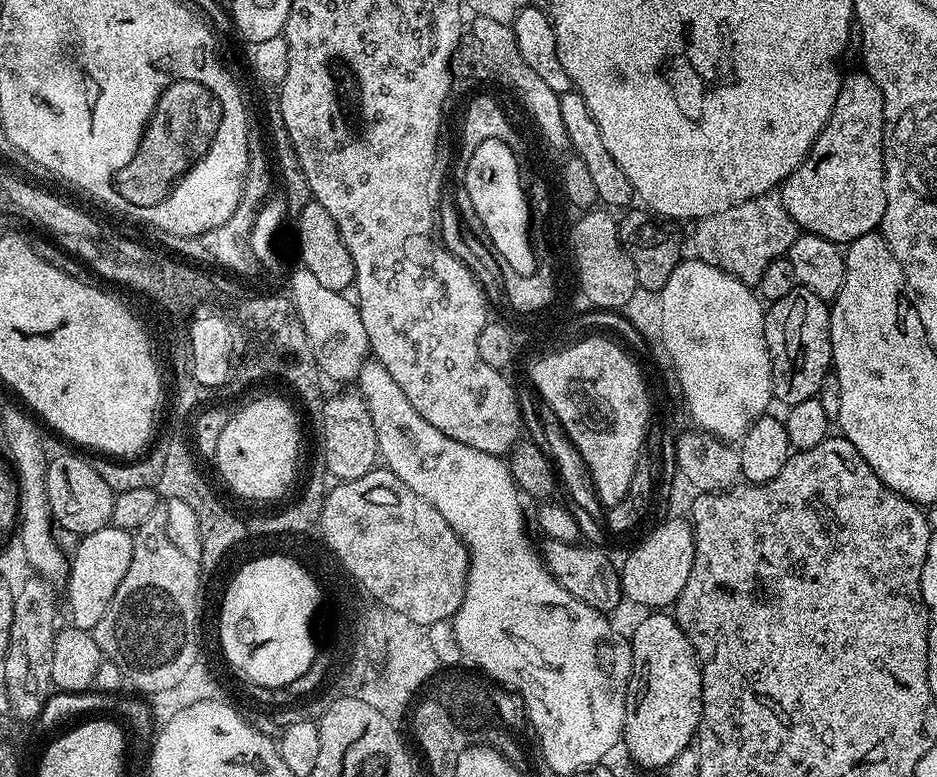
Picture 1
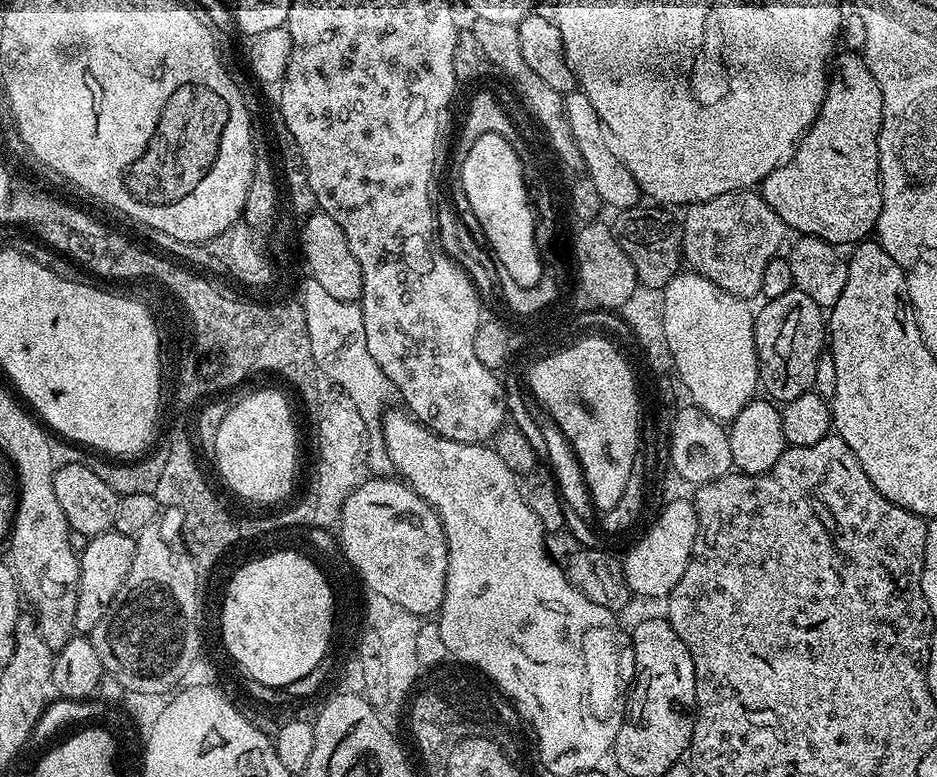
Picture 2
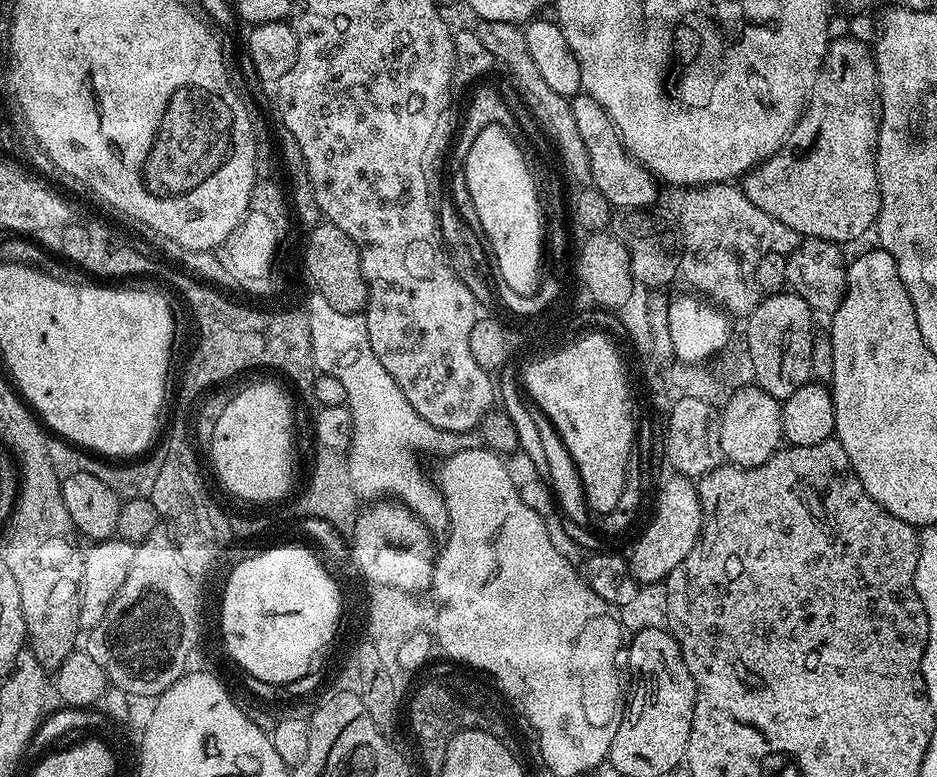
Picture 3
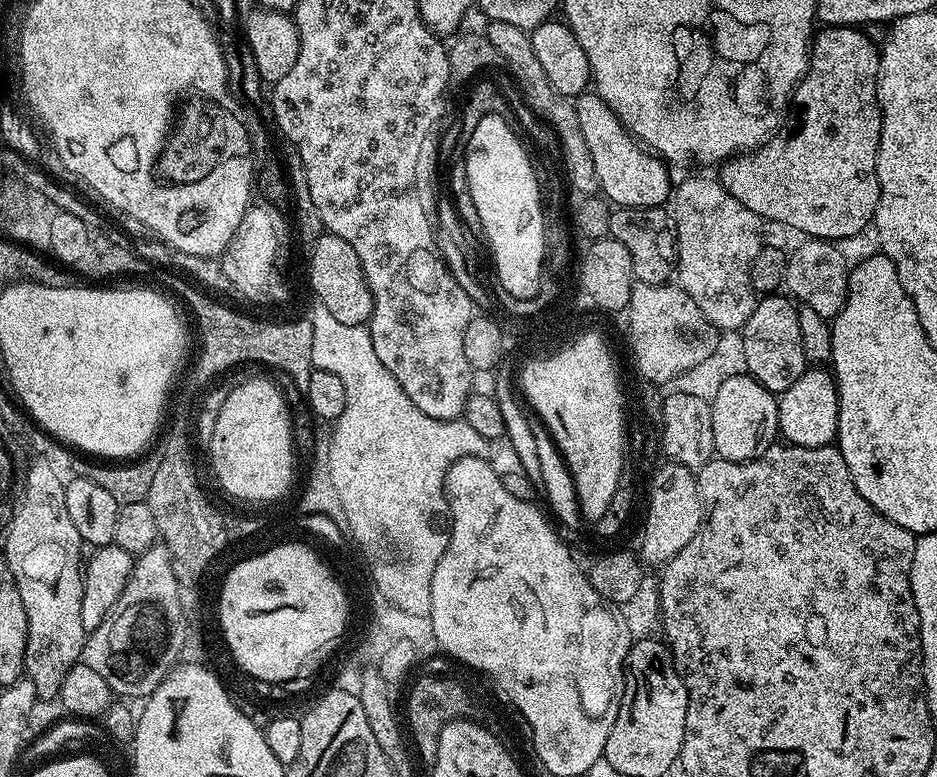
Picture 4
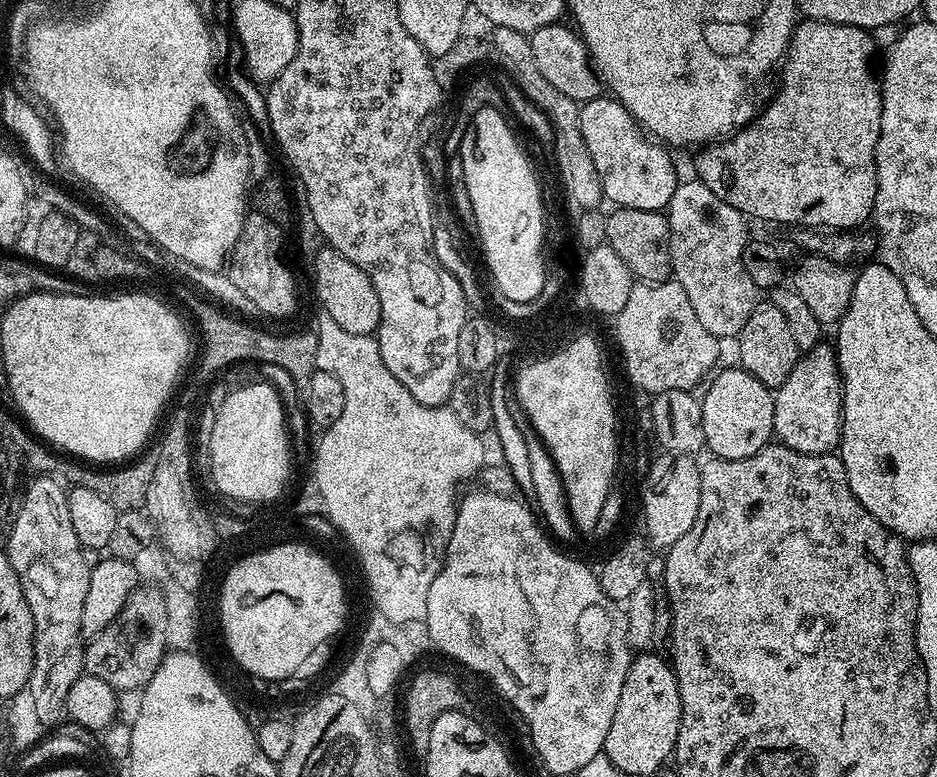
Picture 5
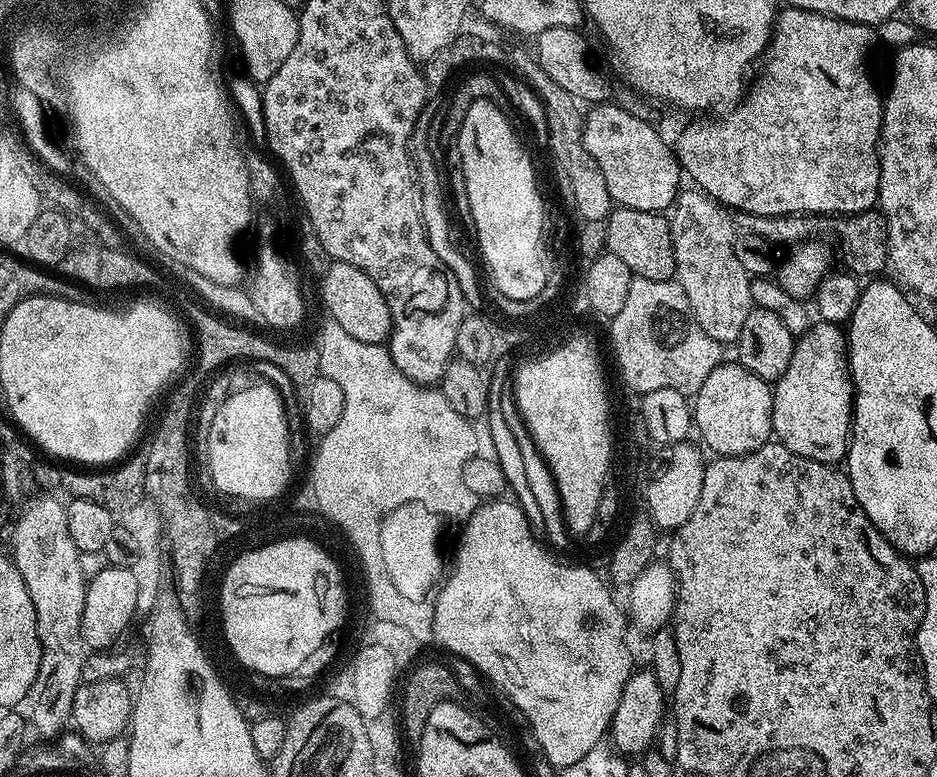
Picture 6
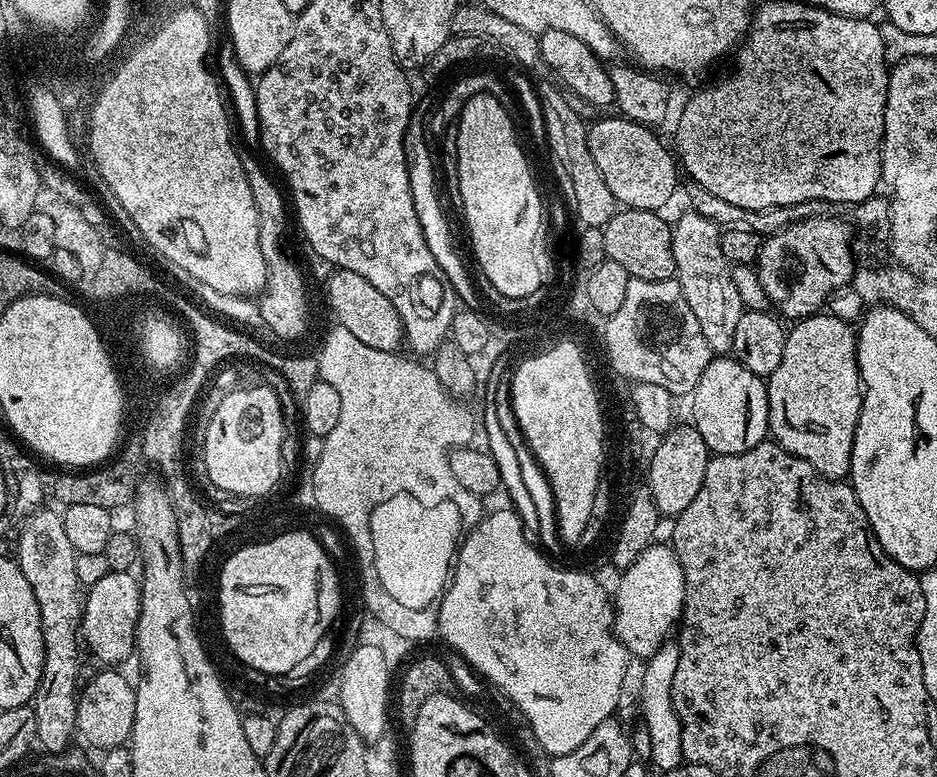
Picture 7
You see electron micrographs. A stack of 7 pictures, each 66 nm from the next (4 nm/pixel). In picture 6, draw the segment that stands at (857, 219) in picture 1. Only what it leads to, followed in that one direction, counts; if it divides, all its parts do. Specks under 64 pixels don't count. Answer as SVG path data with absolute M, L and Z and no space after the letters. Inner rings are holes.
M785 7L783 10L777 11L776 23L772 26L772 38L768 42L767 48L764 50L762 57L762 63L759 65L758 71L755 73L754 79L751 81L750 87L745 91L743 100L739 104L735 105L731 110L725 111L721 120L708 120L712 118L696 118L693 124L688 124L680 132L680 137L674 140L674 151L677 160L680 162L680 166L685 177L688 176L693 185L699 188L701 192L705 192L712 200L716 200L720 204L723 204L725 208L731 210L733 213L749 212L755 216L777 216L778 214L794 214L795 212L801 214L811 214L814 216L837 216L843 218L845 216L854 216L861 212L867 212L877 207L880 198L880 153L878 151L880 146L880 125L884 123L884 101L882 99L882 92L876 89L876 84L872 81L872 72L868 69L868 59L872 56L872 40L874 44L874 32L867 24L855 24L849 20L839 20L833 16L823 16L817 12L811 12L810 10L802 10L801 8Z

